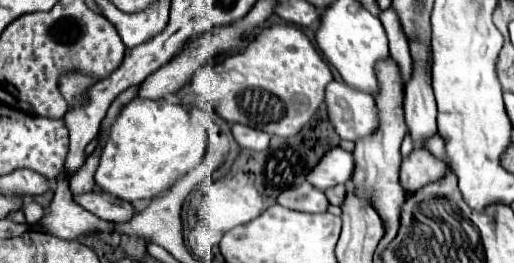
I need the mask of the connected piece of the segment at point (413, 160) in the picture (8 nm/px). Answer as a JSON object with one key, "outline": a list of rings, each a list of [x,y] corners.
{"outline":[[[412,150],[412,154],[402,162],[400,184],[406,192],[406,198],[416,194],[422,186],[440,182],[448,174],[448,166],[434,158],[426,150]]]}

